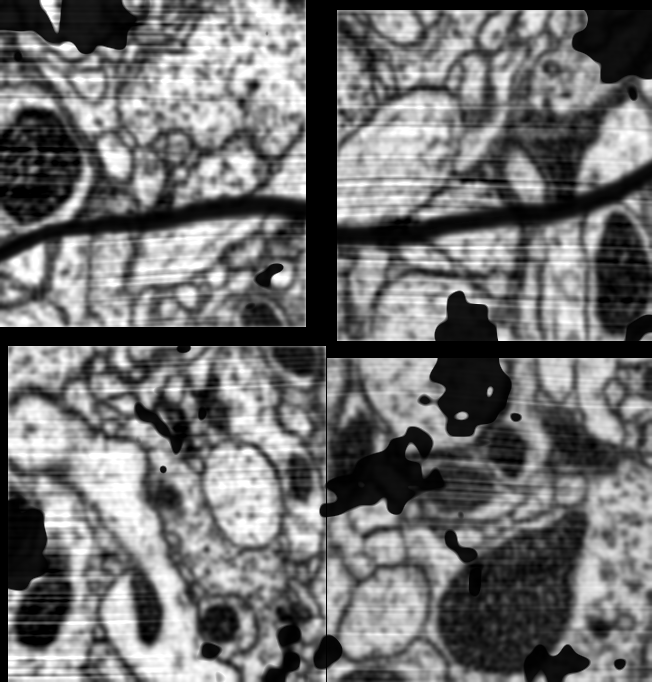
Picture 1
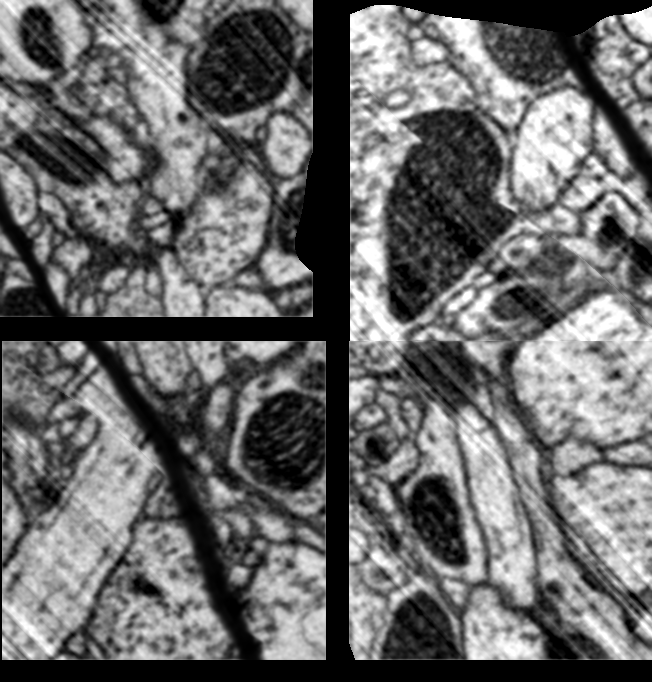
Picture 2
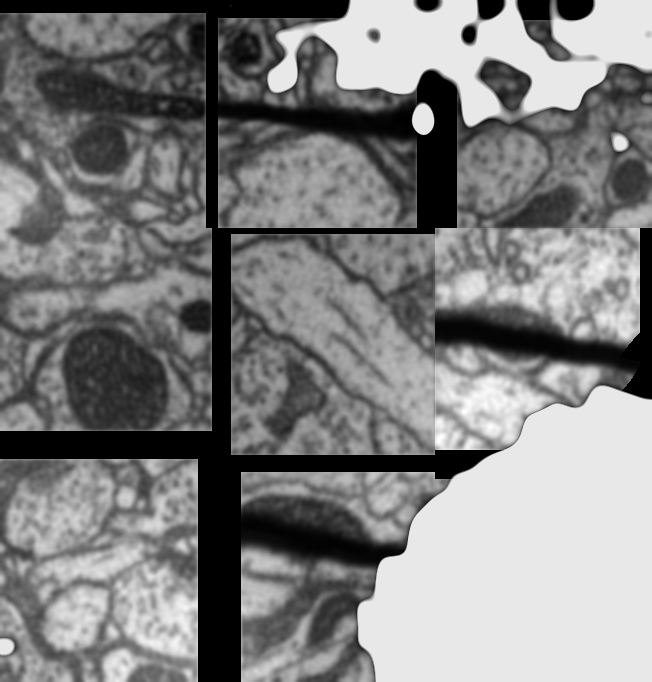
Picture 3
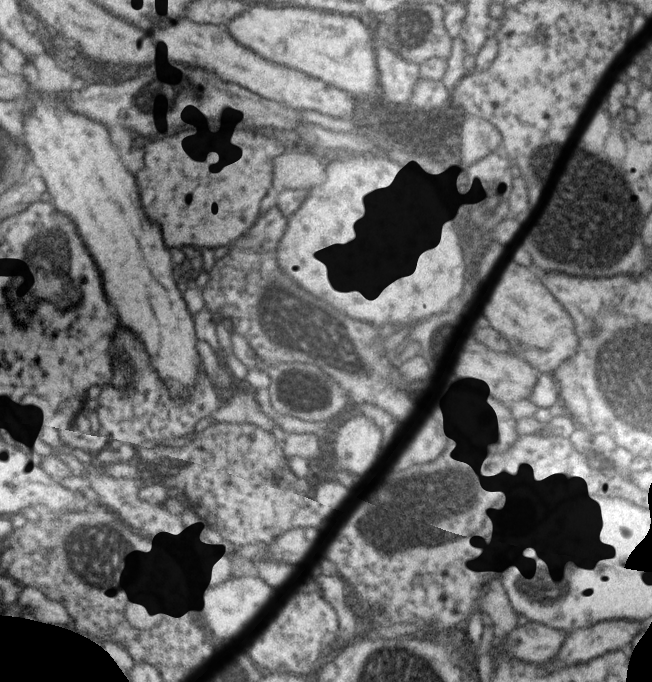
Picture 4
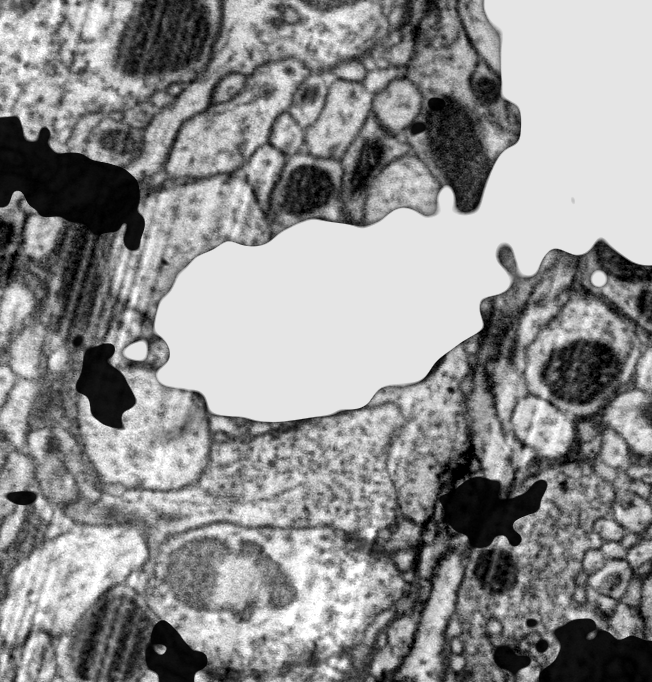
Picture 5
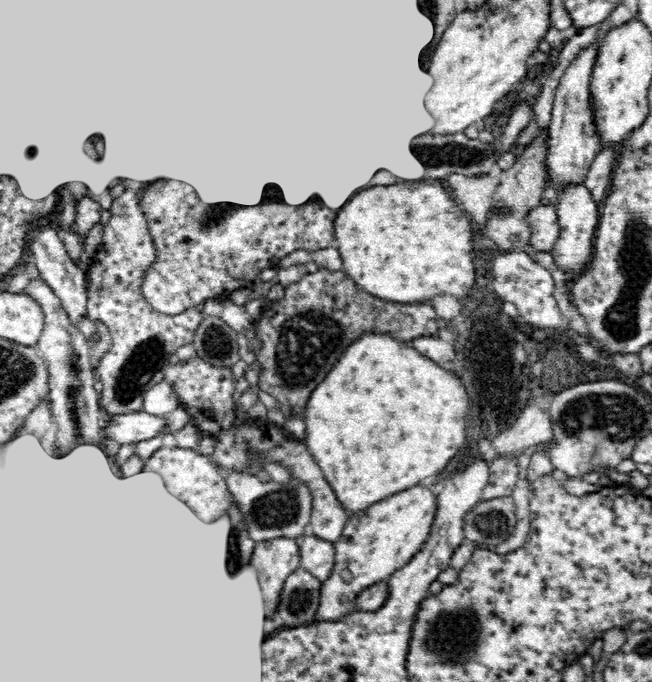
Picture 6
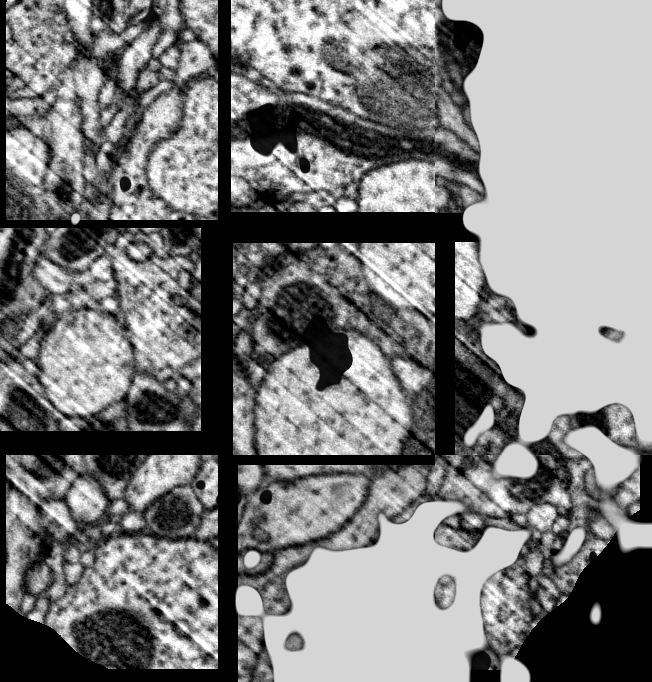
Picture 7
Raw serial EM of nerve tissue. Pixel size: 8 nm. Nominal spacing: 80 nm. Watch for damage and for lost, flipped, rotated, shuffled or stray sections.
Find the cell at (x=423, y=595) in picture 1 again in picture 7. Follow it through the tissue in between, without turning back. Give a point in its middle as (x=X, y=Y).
(x=285, y=514)

